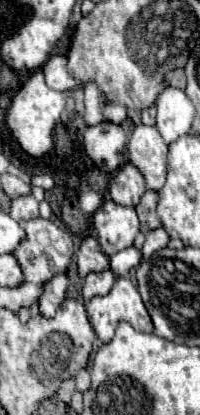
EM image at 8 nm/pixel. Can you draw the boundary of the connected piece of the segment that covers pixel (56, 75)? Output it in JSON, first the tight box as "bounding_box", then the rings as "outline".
{"bounding_box":[43,56,79,90],"outline":[[[51,56],[45,64],[43,64],[43,76],[49,88],[53,90],[71,90],[75,86],[79,86],[79,82],[69,76],[67,72],[67,58],[65,56]]]}

